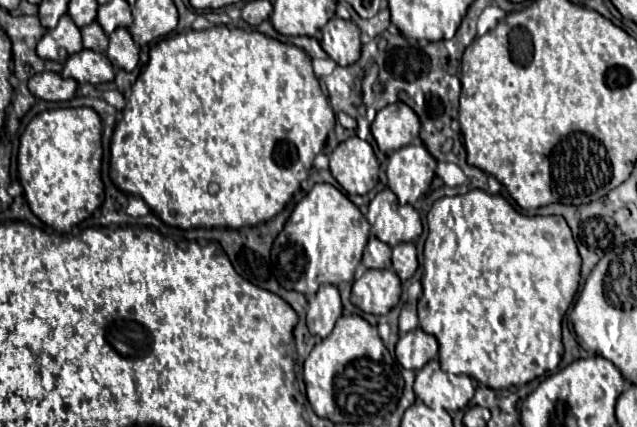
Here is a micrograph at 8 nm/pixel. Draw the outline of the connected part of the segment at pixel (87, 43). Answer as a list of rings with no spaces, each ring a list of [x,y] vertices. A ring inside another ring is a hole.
[[[93,22],[89,26],[83,26],[81,36],[83,36],[83,46],[87,50],[95,50],[95,52],[105,52],[107,50],[107,34],[103,32],[103,28],[97,22]]]

